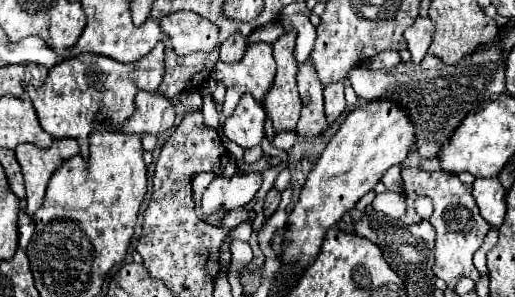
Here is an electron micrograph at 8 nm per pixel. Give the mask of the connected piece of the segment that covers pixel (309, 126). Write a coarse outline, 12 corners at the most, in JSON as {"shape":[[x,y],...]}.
{"shape":[[311,59],[299,67],[297,133],[315,139],[327,129],[323,87]]}

